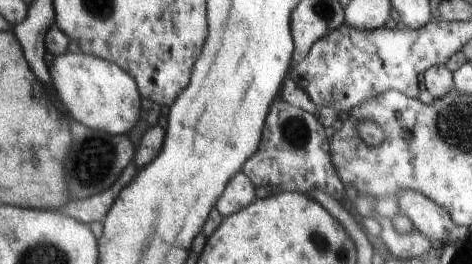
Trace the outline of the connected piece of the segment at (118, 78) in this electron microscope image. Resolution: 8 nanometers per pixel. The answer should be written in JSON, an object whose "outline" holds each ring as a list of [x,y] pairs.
{"outline":[[[83,52],[55,57],[50,67],[53,87],[61,96],[71,119],[96,130],[105,130],[113,135],[129,134],[137,125],[141,99],[137,81],[130,72],[123,71],[118,64]]]}

